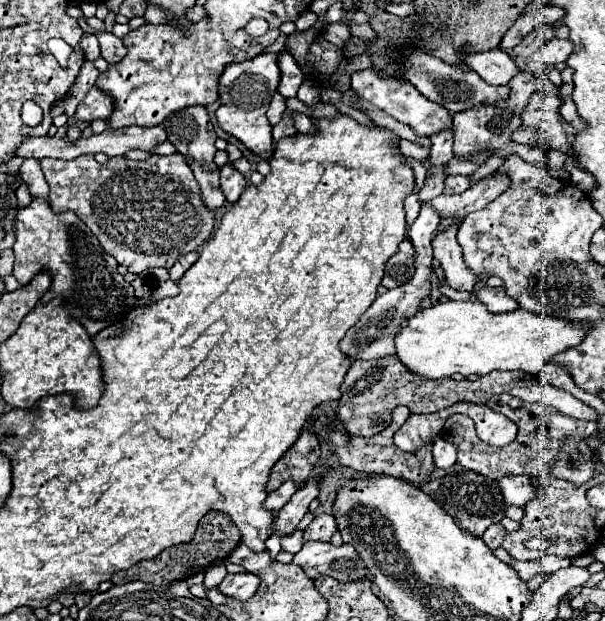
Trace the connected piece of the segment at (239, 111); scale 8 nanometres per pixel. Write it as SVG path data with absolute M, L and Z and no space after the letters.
M261 53L251 61L231 63L219 79L219 101L221 101L221 107L217 109L219 127L225 133L237 137L251 153L259 155L261 159L271 159L275 151L271 137L271 123L265 113L269 109L273 93L279 87L279 79L281 69L275 53Z

